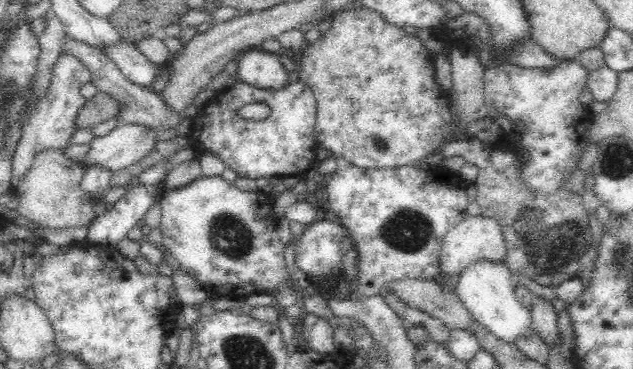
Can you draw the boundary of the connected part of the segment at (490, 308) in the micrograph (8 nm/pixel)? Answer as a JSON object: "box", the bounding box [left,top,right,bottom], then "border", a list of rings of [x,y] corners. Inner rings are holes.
{"box":[451,261,534,345],"border":[[[479,261],[467,267],[451,288],[481,327],[491,332],[497,339],[515,345],[517,340],[527,338],[531,334],[534,321],[533,315],[517,301],[513,290],[515,285],[514,276],[503,263]]]}

